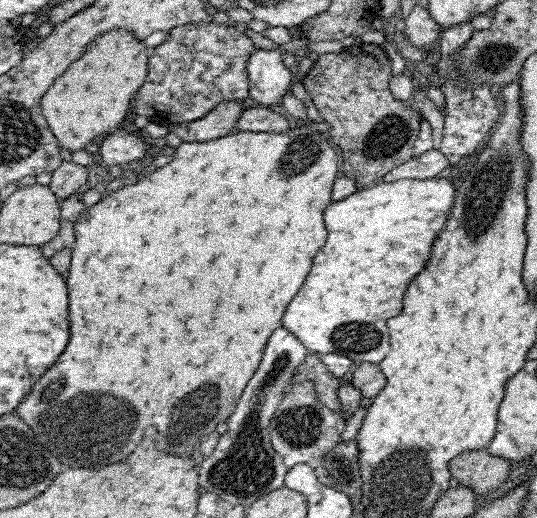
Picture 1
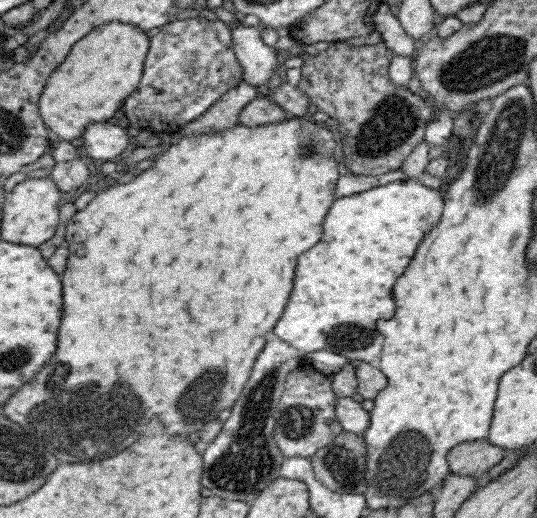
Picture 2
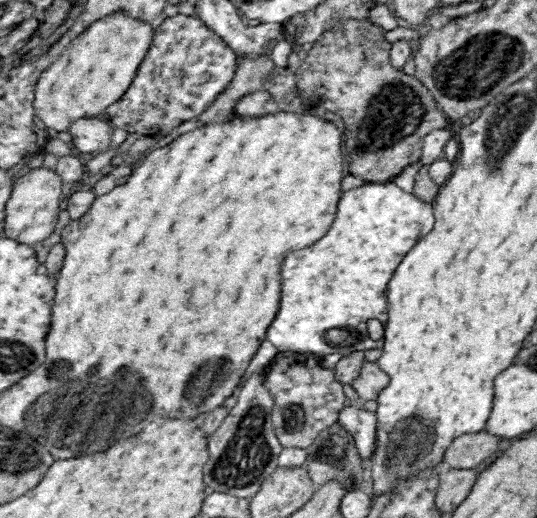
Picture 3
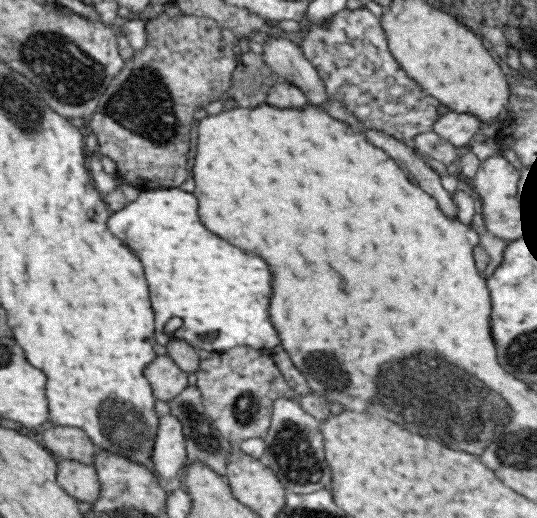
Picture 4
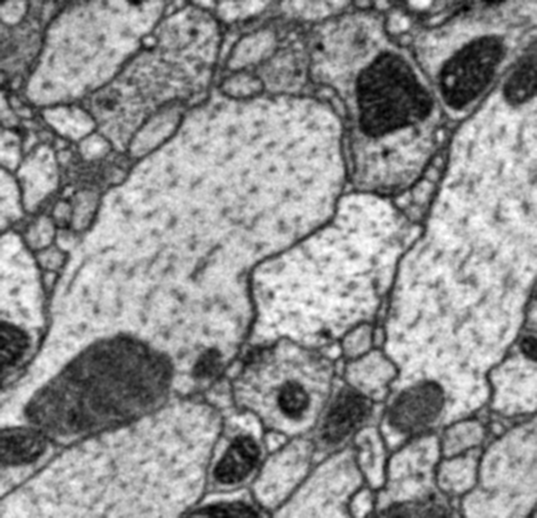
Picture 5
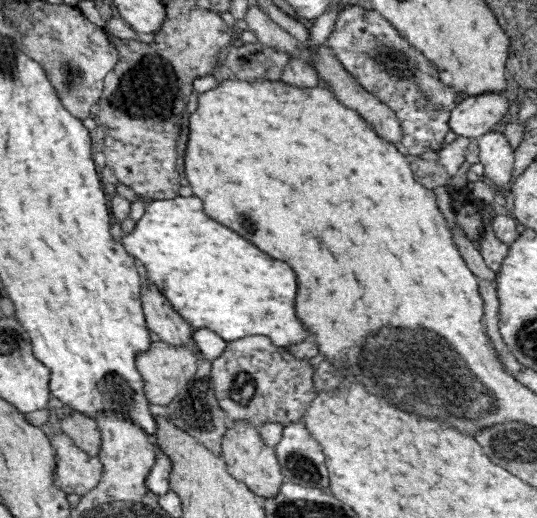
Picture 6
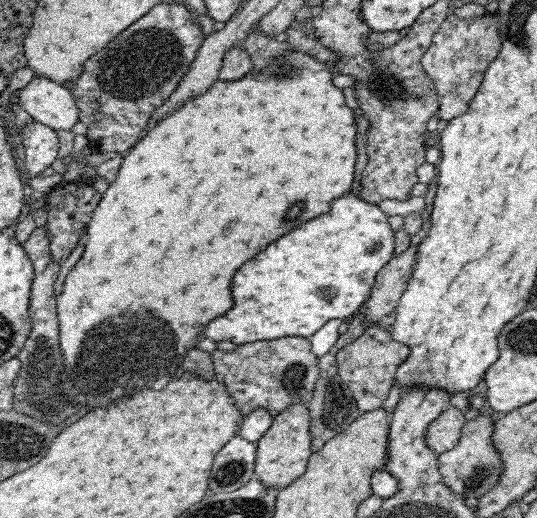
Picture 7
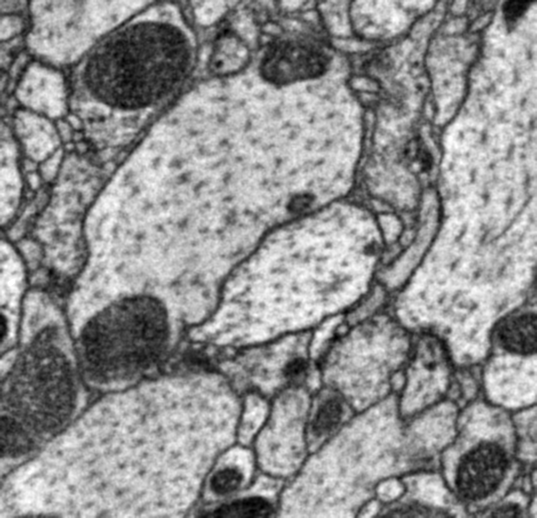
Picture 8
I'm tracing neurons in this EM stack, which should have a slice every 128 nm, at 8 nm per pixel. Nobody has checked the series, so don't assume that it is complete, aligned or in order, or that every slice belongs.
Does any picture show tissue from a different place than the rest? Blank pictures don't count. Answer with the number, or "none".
none

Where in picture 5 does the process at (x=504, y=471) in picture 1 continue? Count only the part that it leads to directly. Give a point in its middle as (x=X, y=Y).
(x=456, y=439)

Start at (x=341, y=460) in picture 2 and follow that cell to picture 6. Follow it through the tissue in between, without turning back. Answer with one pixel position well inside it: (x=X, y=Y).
(x=195, y=411)

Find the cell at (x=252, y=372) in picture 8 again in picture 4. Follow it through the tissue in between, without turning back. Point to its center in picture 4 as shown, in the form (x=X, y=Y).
(x=237, y=388)

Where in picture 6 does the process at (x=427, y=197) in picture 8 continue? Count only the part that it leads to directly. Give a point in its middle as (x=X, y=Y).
(x=163, y=322)

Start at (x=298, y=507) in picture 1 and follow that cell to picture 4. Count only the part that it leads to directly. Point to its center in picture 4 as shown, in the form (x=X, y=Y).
(x=252, y=485)

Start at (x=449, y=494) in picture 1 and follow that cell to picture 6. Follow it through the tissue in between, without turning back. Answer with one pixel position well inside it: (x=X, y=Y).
(x=75, y=473)

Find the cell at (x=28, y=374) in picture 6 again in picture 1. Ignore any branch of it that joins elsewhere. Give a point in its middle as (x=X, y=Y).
(x=536, y=402)

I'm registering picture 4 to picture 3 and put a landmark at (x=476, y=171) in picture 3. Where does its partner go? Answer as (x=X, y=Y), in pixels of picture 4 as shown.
(x=60, y=171)

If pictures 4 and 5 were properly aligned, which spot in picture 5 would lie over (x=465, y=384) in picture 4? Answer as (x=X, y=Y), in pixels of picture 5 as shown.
(x=71, y=384)

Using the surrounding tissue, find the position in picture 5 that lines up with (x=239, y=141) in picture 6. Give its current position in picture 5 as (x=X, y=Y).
(x=297, y=141)

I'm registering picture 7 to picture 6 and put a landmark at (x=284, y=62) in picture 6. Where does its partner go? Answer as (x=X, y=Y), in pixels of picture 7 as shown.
(x=252, y=62)

